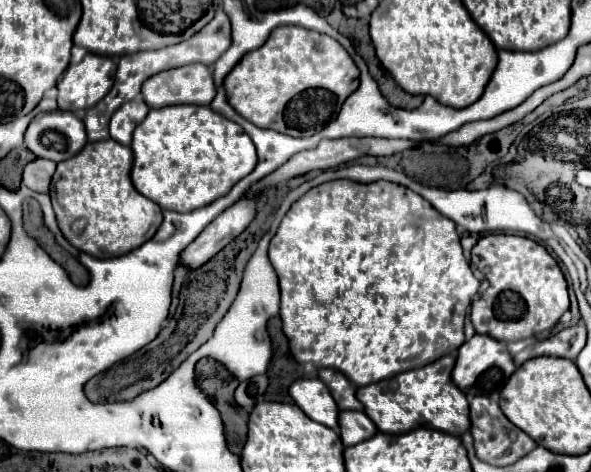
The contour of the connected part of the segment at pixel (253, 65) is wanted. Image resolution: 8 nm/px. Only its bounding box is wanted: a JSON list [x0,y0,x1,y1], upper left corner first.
[223,26,359,136]

